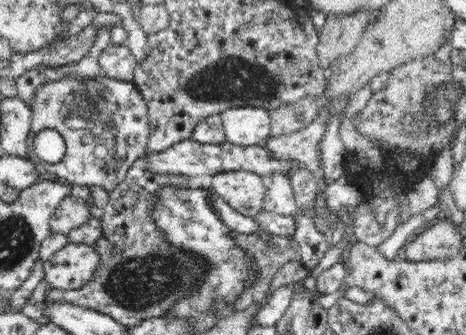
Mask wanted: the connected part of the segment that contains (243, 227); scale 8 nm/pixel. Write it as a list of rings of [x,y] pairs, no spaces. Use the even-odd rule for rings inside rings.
[[[202,187],[206,191],[206,203],[212,207],[212,211],[219,216],[219,220],[227,227],[231,232],[241,234],[257,234],[261,232],[259,226],[255,222],[254,218],[248,218],[236,212],[226,201],[218,197],[212,191],[212,188]]]

